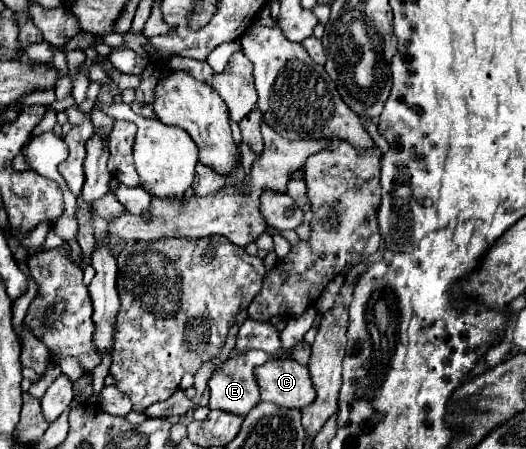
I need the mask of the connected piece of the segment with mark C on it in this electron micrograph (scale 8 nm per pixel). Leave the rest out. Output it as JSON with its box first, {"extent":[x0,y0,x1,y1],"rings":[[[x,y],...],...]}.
{"extent":[254,360,316,408],"rings":[[[268,360],[254,370],[260,398],[282,408],[306,408],[316,400],[308,366],[296,360]]]}

